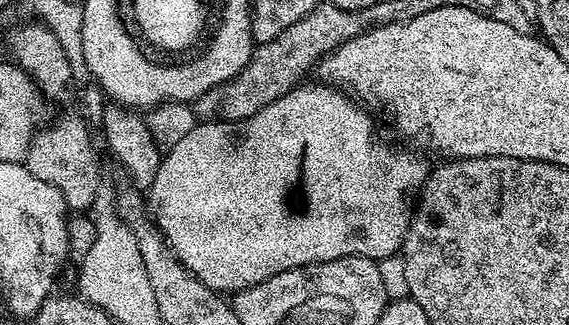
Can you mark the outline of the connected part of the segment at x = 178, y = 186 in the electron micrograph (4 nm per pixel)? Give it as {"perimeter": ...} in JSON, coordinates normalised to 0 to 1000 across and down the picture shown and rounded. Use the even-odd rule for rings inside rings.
{"perimeter":[[[538,262],[518,265],[515,277],[508,277],[478,320],[457,332],[450,357],[436,357],[420,375],[350,372],[337,394],[337,406],[323,418],[323,431],[316,431],[290,465],[272,551],[260,582],[262,655],[276,695],[285,705],[293,751],[306,766],[309,788],[332,825],[343,855],[392,908],[409,908],[420,892],[457,874],[464,858],[485,849],[492,837],[506,837],[513,825],[527,825],[550,806],[598,800],[627,782],[659,800],[689,794],[705,772],[710,738],[717,726],[731,612],[742,569],[749,563],[752,508],[749,511],[747,492],[719,474],[714,462],[691,462],[682,440],[670,437],[657,415],[657,375],[649,363],[652,354],[592,265]]]}

